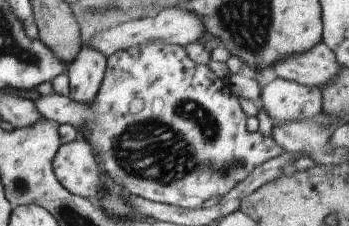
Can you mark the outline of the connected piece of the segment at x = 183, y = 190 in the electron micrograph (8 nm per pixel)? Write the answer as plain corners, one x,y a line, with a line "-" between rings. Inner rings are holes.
161,42
143,43
141,45
133,45
129,47
129,49
121,49
121,51
117,51
117,53
112,53
106,59
105,73
101,87
99,88
97,97
95,97
95,101
91,101
91,103
73,101
70,97
65,97
57,93
40,96
34,103
35,107
37,107
37,111
48,120
54,120
58,125
69,124
75,127
79,136
92,145
93,151
98,157
102,168
107,172
107,175
109,175
115,183
119,183
129,194
143,197
149,201
169,204
183,209
201,208
201,205
203,205
207,199
223,197
226,193
229,193
235,185
245,181
245,179
253,173
255,167
263,165
265,161
269,161
284,152
282,147
279,147
271,136
265,137
265,135
259,131
250,132
246,128
246,119
248,117
240,107
240,98
231,91
229,80
217,77
209,68
209,65
203,65
193,61
193,59
187,55
185,46
177,44

